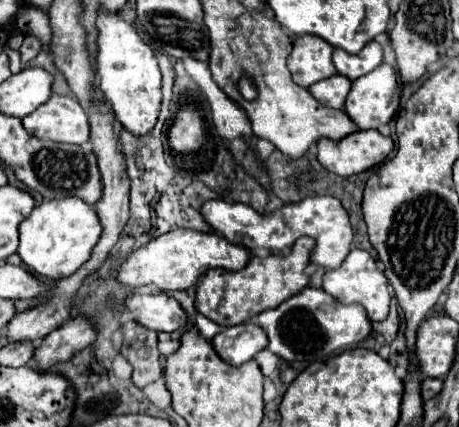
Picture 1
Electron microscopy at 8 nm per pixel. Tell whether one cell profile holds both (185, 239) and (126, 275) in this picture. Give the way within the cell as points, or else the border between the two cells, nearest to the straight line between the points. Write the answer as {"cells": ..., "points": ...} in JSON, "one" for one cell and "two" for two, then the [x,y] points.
{"cells":"one","points":[[153,254]]}

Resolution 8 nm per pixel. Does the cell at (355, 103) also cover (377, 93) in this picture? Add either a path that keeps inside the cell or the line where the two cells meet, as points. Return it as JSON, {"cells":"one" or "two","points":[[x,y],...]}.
{"cells":"one","points":[[369,94]]}

